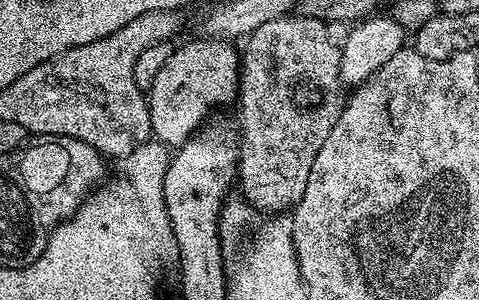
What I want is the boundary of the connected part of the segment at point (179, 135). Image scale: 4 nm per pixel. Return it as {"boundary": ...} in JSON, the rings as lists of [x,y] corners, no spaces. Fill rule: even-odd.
{"boundary":[[[197,37],[191,43],[175,46],[172,57],[165,61],[164,67],[158,73],[150,91],[150,130],[153,138],[159,143],[165,143],[171,149],[177,149],[193,137],[195,131],[211,118],[210,107],[217,103],[235,102],[240,91],[240,51],[234,48],[233,42],[224,39],[209,39]]]}

